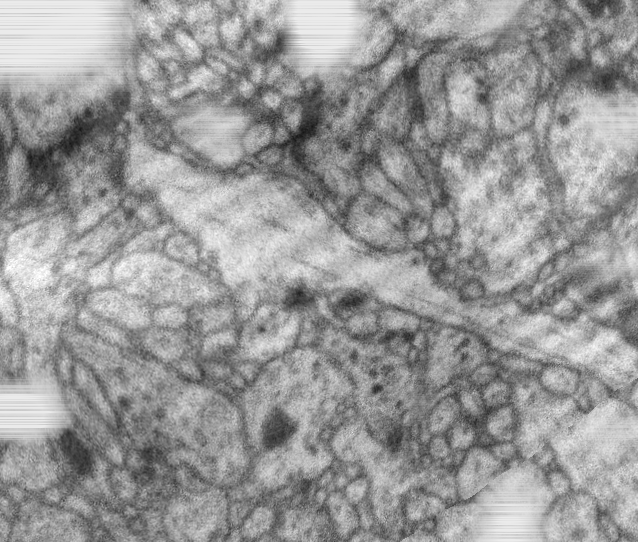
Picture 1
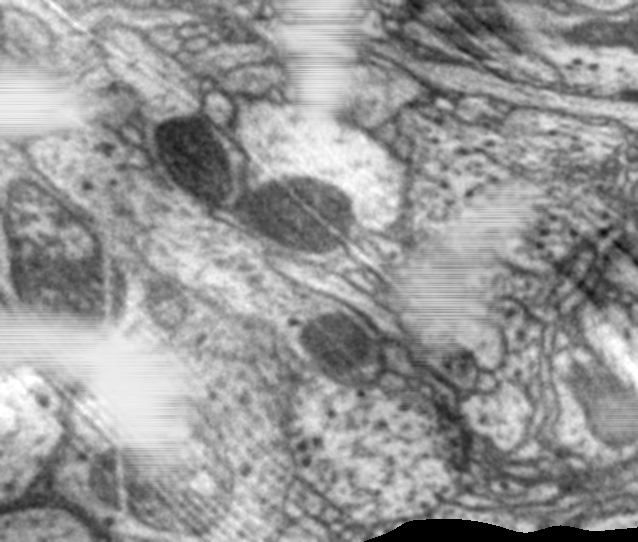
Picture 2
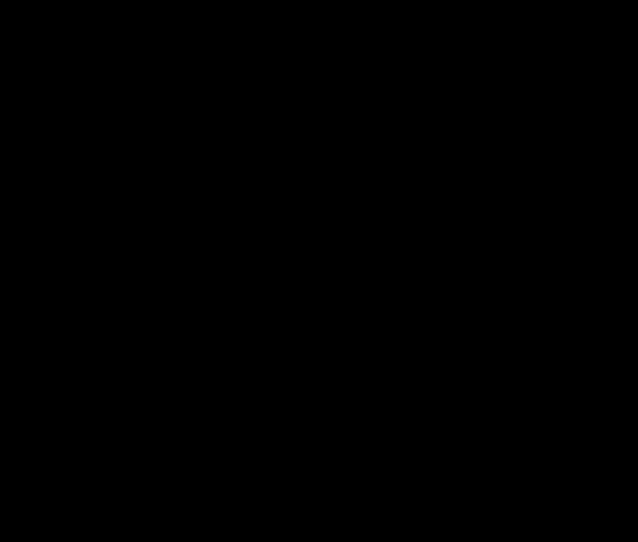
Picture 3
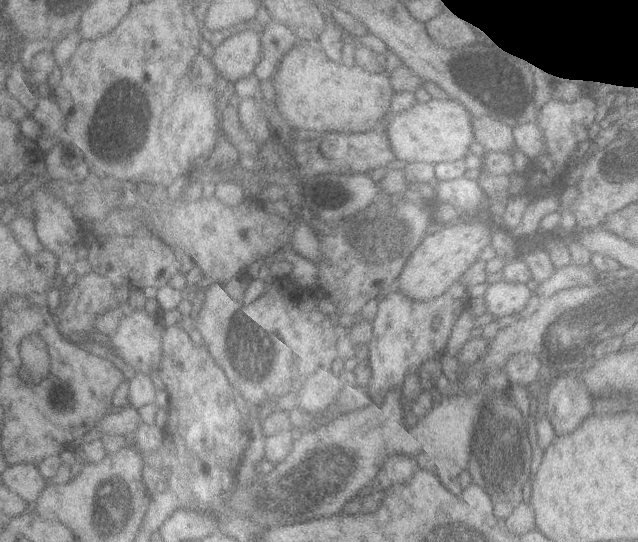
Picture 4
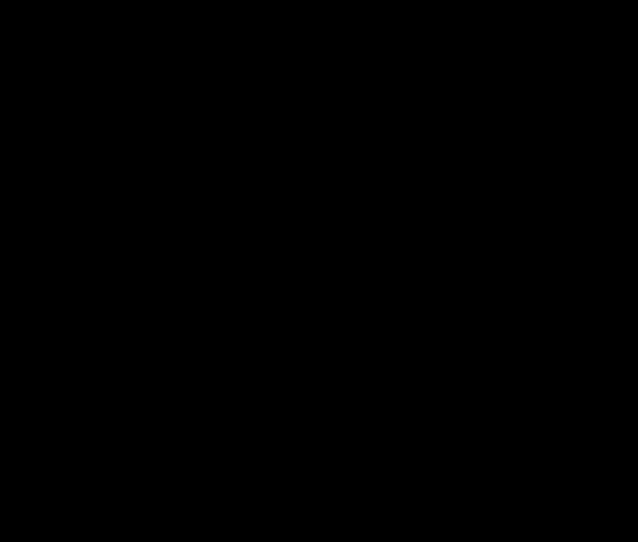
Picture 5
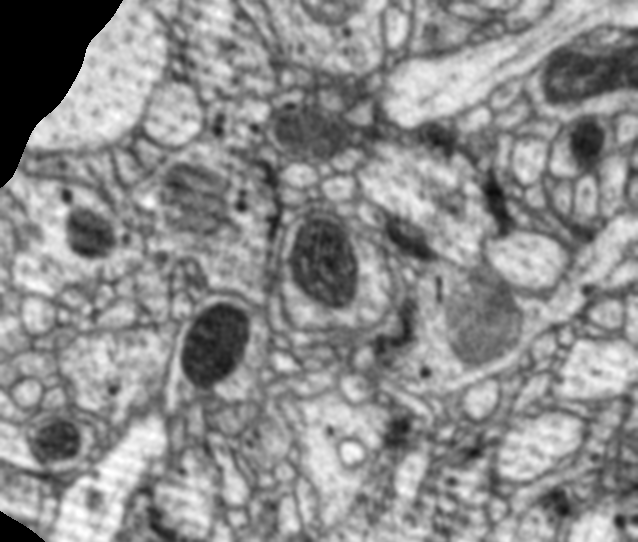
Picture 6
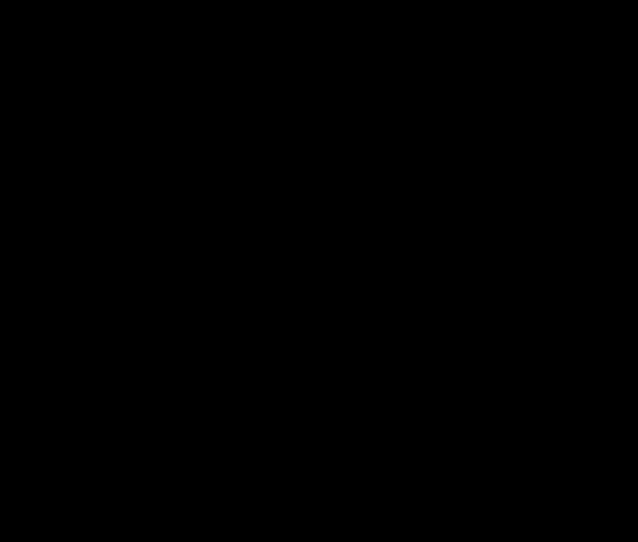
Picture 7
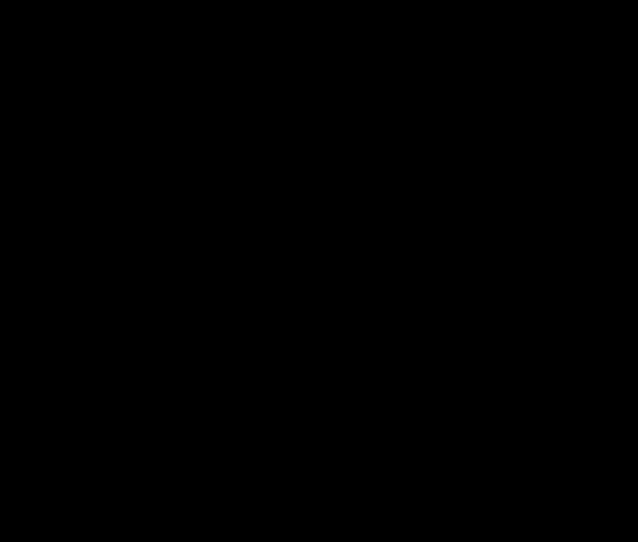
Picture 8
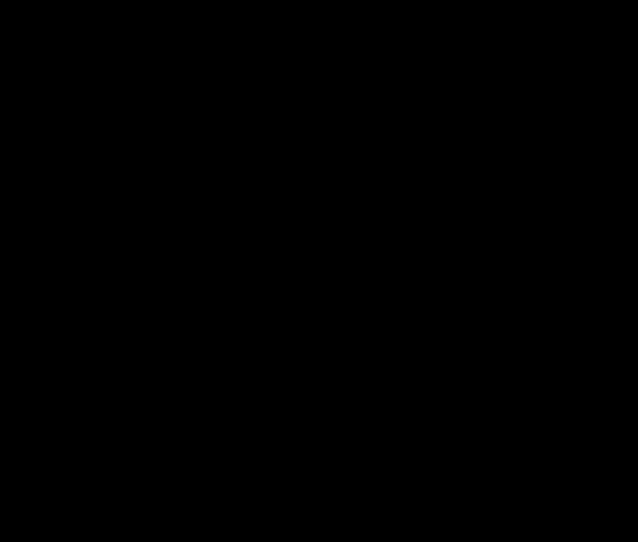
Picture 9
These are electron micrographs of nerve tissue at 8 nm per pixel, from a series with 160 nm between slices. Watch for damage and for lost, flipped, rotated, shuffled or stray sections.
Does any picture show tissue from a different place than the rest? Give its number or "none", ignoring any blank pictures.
2

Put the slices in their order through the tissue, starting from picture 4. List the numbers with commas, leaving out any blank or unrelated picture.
4, 6, 1

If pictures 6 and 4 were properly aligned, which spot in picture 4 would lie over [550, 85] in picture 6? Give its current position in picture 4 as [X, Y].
[552, 340]

